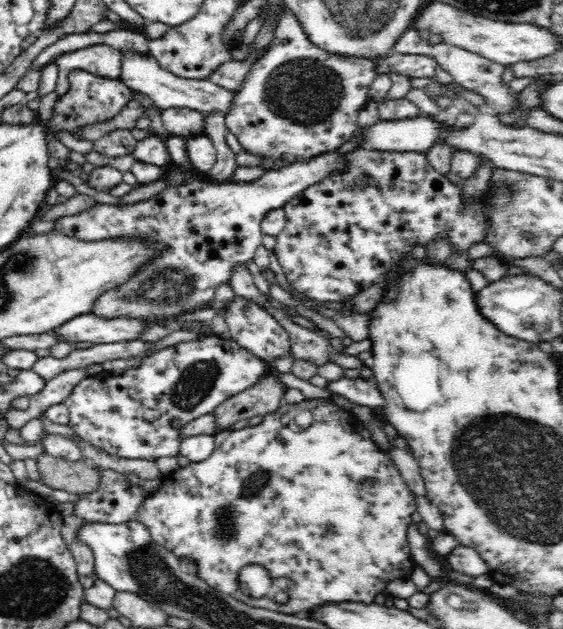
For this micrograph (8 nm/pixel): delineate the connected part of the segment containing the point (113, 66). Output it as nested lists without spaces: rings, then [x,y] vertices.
[[[93,44],[63,53],[55,60],[58,66],[58,79],[55,92],[59,98],[67,94],[71,88],[68,84],[68,74],[73,70],[84,70],[97,77],[121,80],[122,57],[116,48],[107,44]]]

